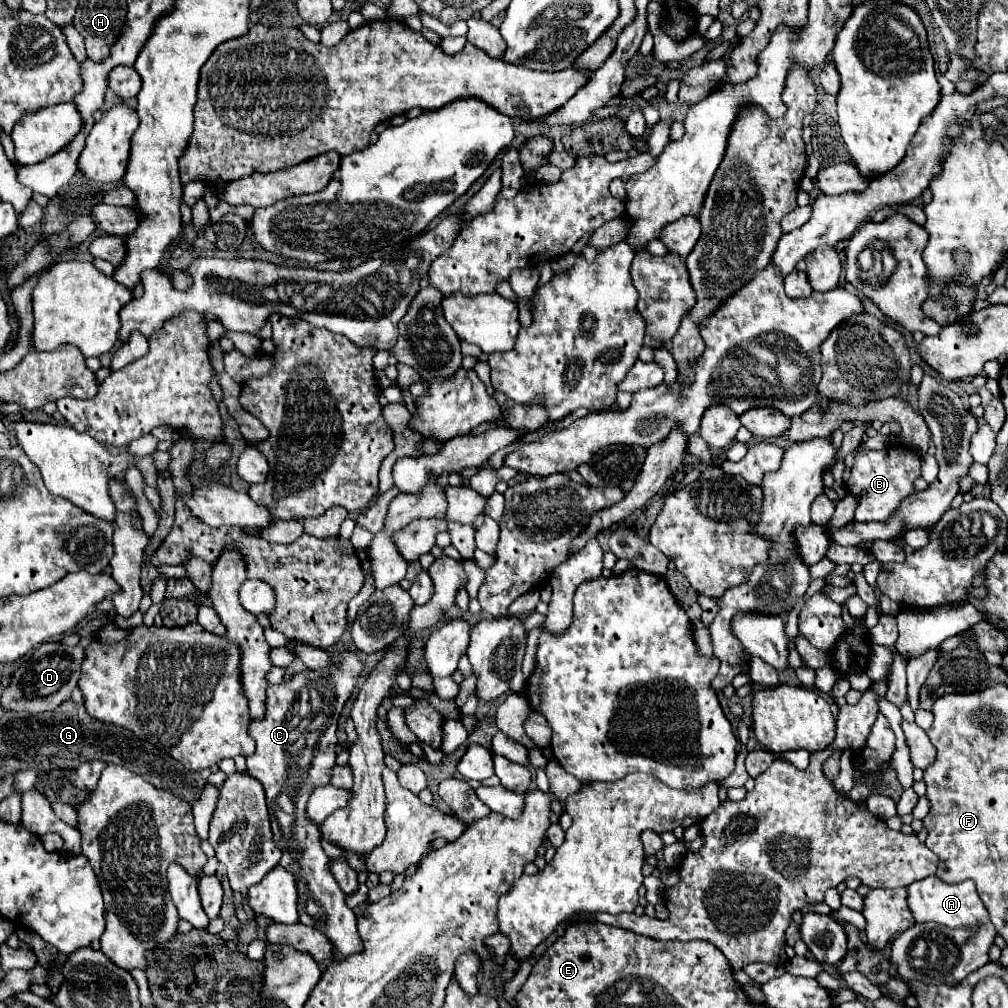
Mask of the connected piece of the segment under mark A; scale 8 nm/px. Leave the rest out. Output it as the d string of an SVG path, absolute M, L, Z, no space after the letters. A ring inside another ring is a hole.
M937 875L925 877L921 881L915 881L907 887L907 903L913 913L915 923L939 923L947 927L975 927L985 921L989 921L987 909L983 901L977 895L975 883L973 881L963 881L963 883L945 883Z

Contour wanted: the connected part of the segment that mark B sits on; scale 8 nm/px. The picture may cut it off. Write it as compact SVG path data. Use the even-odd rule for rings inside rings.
M887 447L883 451L863 451L855 457L847 489L859 495L861 501L855 511L855 521L885 521L899 509L901 501L915 493L913 481L921 477L919 455L907 447Z

